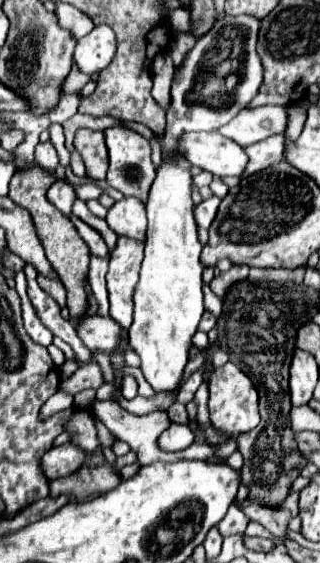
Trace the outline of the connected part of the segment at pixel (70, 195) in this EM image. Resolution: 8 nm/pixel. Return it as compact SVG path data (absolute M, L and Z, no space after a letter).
M56 179L56 181L52 183L52 187L48 189L48 199L50 199L50 203L54 203L66 217L70 217L70 215L72 215L72 205L74 205L74 201L78 199L78 195L76 195L76 189L74 189L70 183L66 183L66 181L62 181L62 179Z

